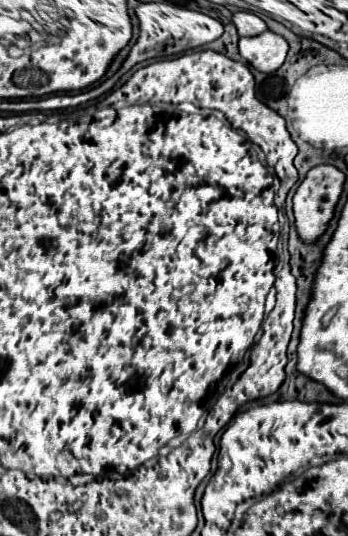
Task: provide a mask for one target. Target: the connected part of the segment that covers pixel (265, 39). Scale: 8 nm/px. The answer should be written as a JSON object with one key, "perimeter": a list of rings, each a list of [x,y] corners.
{"perimeter":[[[265,30],[263,34],[239,40],[241,56],[259,72],[275,72],[287,56],[287,42],[283,36]]]}

